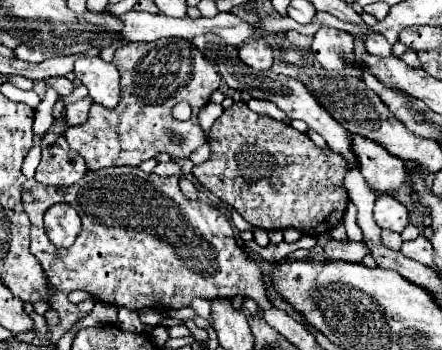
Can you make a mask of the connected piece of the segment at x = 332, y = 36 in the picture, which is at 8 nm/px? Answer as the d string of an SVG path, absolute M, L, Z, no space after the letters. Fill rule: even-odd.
M320 27L314 33L312 53L316 61L328 71L338 71L342 75L352 75L358 79L362 75L358 69L354 69L354 65L346 63L354 61L354 37L350 37L344 31L332 27ZM342 55L346 55L346 61L342 61Z

